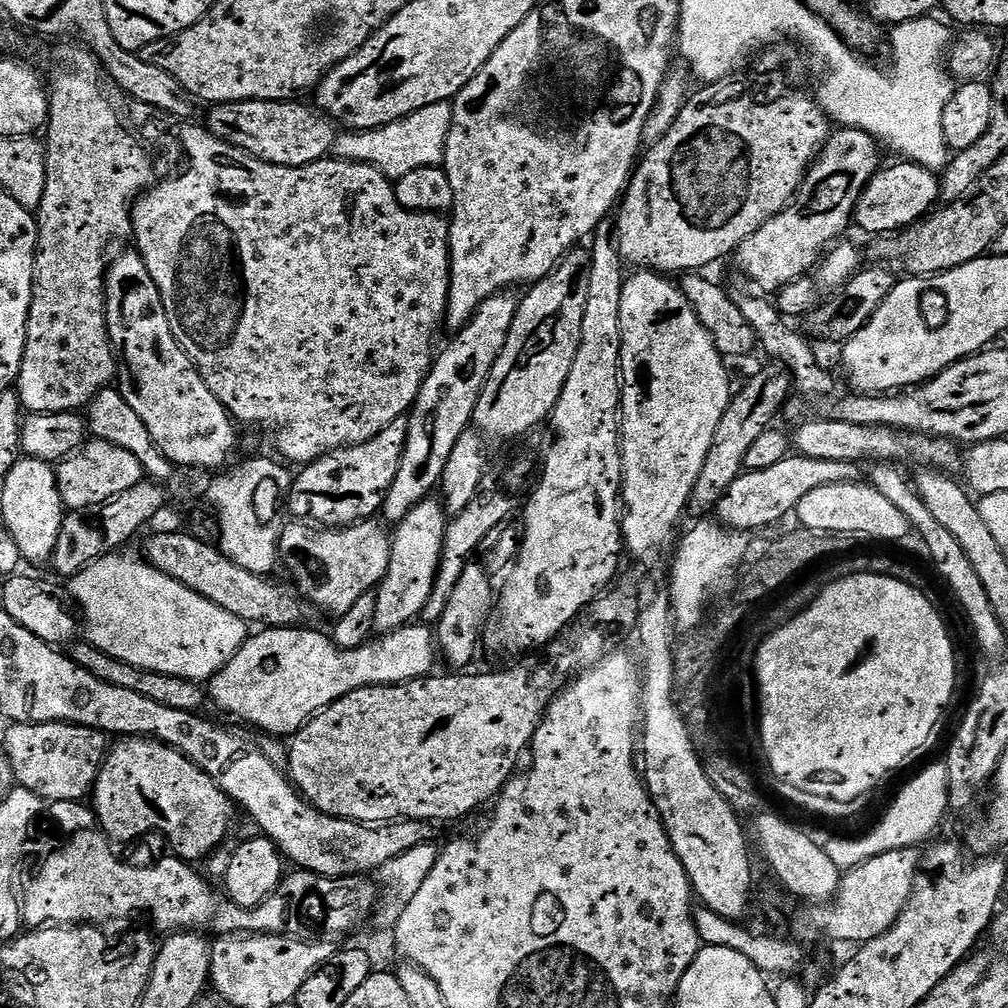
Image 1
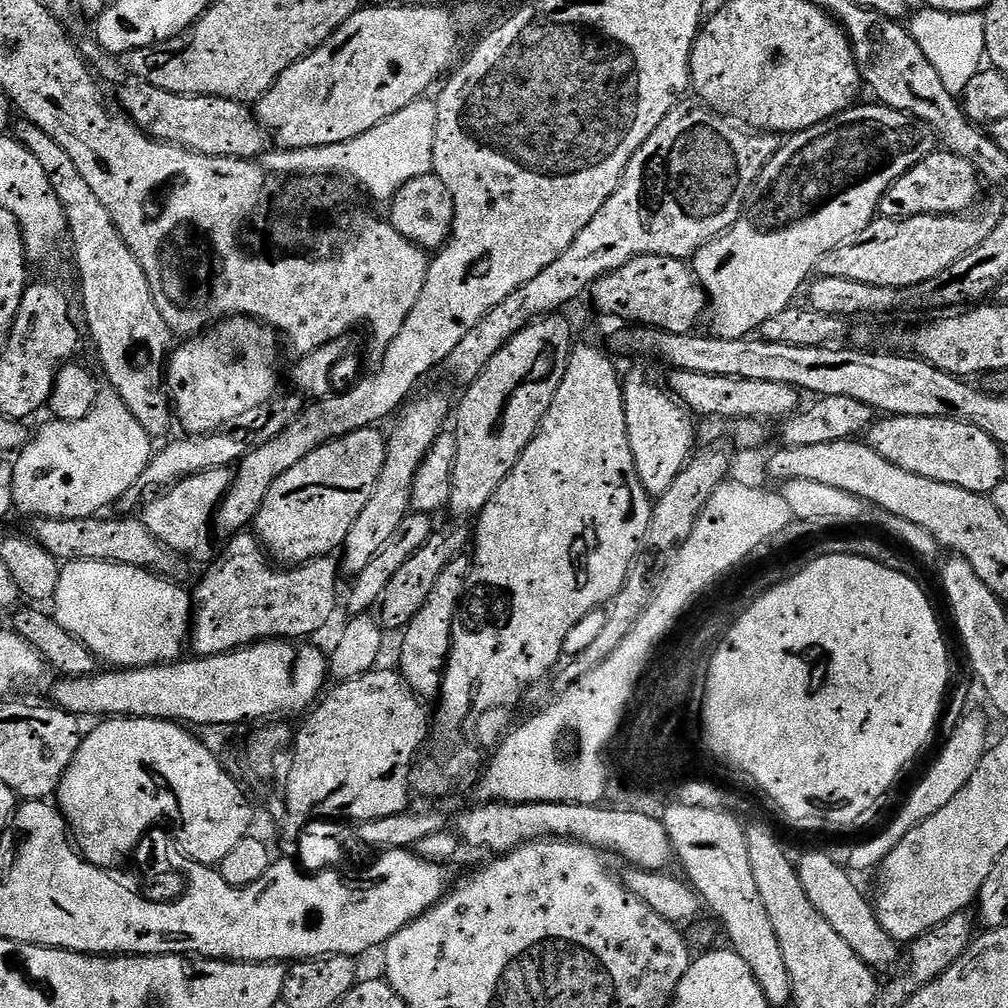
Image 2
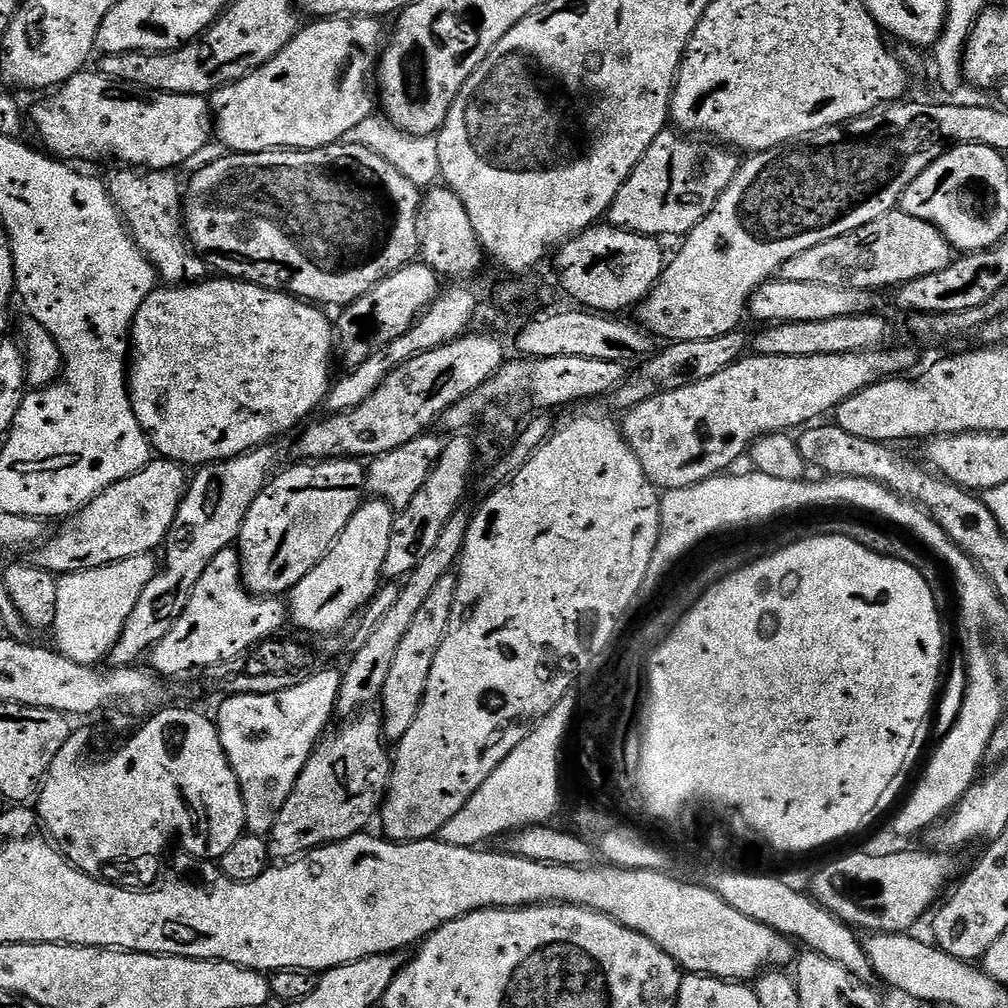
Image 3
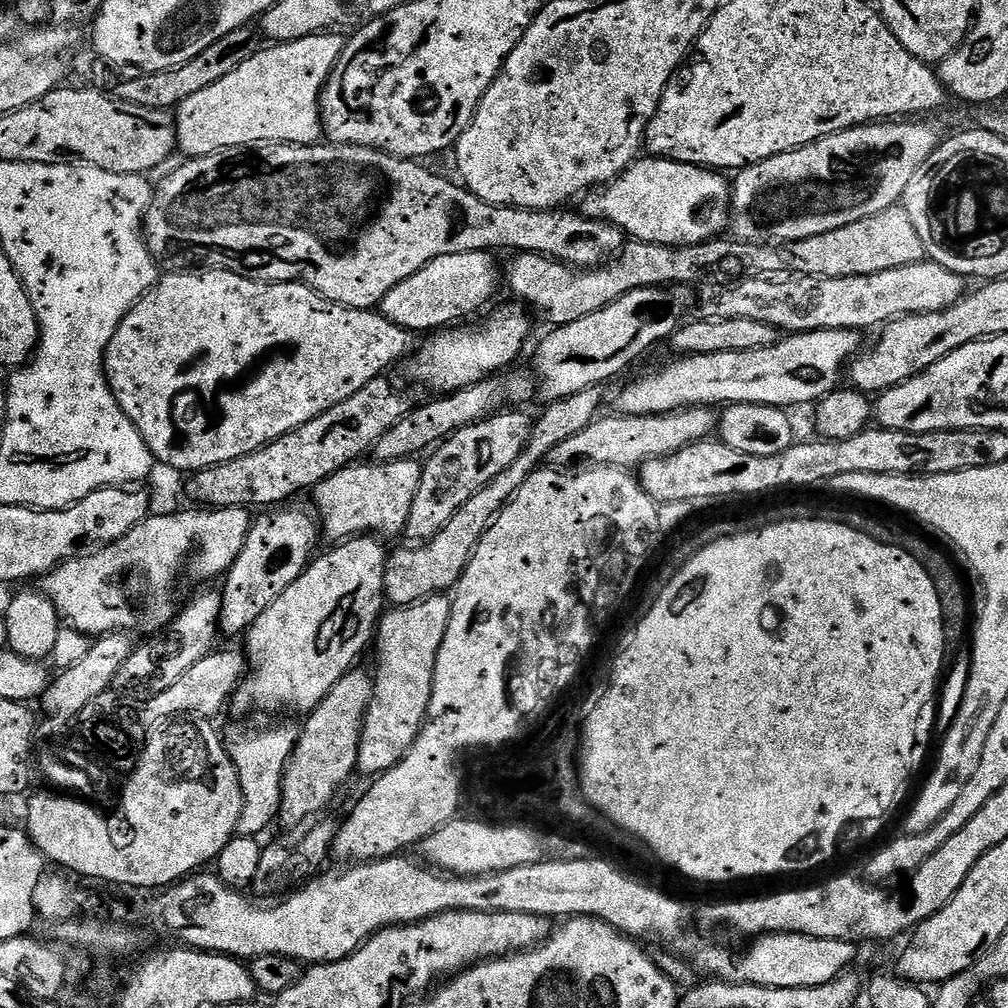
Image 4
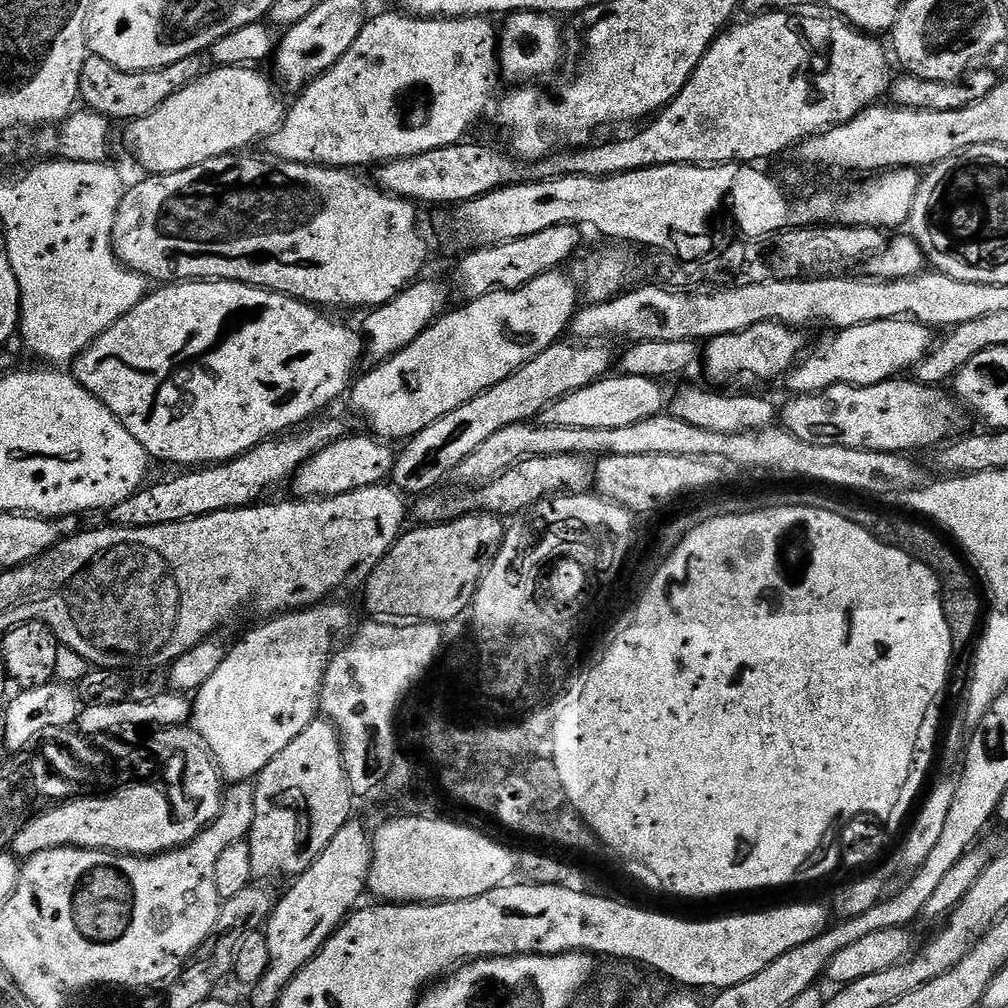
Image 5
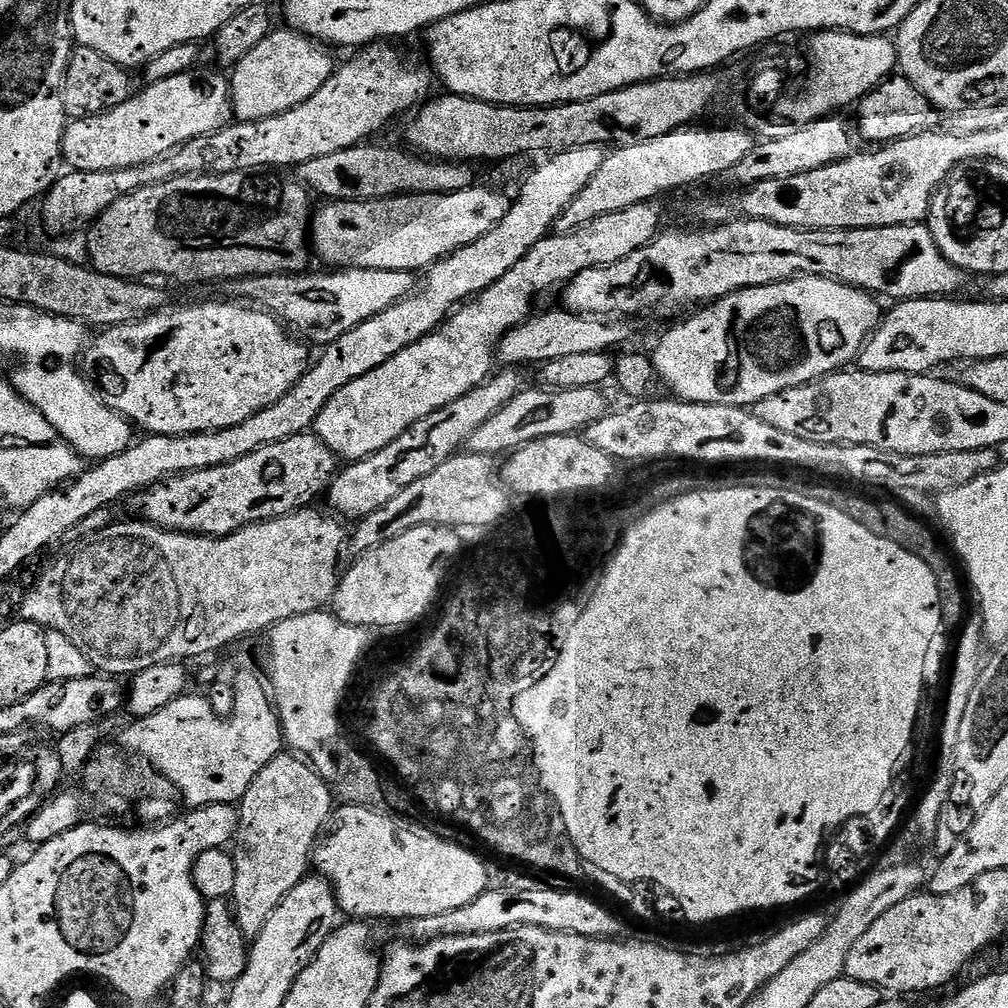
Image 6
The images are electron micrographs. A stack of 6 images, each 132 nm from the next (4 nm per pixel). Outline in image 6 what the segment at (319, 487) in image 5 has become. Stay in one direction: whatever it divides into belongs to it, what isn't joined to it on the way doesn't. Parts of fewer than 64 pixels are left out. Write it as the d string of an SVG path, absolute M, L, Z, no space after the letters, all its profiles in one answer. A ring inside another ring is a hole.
M301 434L291 436L282 442L274 442L238 458L234 462L226 462L222 466L214 466L206 470L194 470L193 472L184 472L180 476L169 476L167 480L161 480L158 484L152 484L143 492L137 492L131 497L132 508L137 512L141 521L156 524L159 528L169 528L171 532L193 532L195 536L229 536L238 530L242 530L251 524L260 524L264 520L273 520L279 516L289 516L292 512L299 512L300 509L309 507L316 499L323 497L328 491L328 485L331 484L333 476L338 471L338 457L314 434Z

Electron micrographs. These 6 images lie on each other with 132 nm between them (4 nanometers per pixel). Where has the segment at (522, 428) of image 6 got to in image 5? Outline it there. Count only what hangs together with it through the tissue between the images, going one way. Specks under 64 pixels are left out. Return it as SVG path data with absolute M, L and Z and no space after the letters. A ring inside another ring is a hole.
M609 374L599 380L595 380L590 386L582 390L574 390L562 398L558 398L553 404L549 404L538 416L539 423L550 426L574 426L575 428L613 428L614 426L634 426L634 422L642 422L651 416L659 416L665 411L666 396L664 400L664 386L659 380L650 378L636 378L634 376L622 376Z

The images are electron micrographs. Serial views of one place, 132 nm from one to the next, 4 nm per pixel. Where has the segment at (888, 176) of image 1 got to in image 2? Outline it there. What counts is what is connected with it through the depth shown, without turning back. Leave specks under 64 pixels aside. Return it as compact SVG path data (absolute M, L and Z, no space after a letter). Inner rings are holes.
M937 150L918 162L886 194L880 203L879 215L890 220L905 220L911 216L955 216L969 211L982 187L974 166L966 158L958 158L953 152Z

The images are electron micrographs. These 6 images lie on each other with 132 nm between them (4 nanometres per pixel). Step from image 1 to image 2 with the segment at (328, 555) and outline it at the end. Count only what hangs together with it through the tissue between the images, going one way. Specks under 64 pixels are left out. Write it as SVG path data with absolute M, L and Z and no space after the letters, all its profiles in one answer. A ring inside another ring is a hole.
M245 530L237 532L231 537L232 545L229 546L229 556L221 562L217 568L212 568L205 574L200 585L194 591L194 607L192 610L192 627L190 629L190 648L192 648L197 657L202 656L221 656L227 652L236 652L240 648L247 648L248 645L257 642L267 642L269 640L286 640L289 642L300 642L305 638L312 638L315 632L320 632L332 620L332 615L336 612L336 599L340 596L340 576L342 577L342 568L339 563L335 564L335 559L332 556L322 556L318 560L312 560L308 564L299 566L272 568L273 561L270 559L269 553L266 551L263 544L251 531Z

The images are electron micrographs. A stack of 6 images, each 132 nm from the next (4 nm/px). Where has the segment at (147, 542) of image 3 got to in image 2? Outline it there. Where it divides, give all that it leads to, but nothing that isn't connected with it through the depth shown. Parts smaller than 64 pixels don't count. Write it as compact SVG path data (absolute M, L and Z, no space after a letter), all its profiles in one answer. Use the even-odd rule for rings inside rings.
M231 467L215 468L206 470L202 474L187 476L185 480L178 481L175 486L167 489L163 494L157 495L160 496L157 500L152 500L145 506L144 513L142 513L143 522L150 530L150 534L154 534L158 542L165 544L172 552L183 554L188 558L196 555L204 556L212 548L212 520L214 524L214 517L229 495L233 484L234 472Z

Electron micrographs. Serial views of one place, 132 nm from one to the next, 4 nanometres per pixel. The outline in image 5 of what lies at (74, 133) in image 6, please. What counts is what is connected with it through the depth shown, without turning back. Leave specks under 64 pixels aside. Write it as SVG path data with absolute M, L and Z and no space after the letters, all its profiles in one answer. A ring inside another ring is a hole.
M252 66L243 68L213 67L205 71L194 82L190 82L182 90L175 92L158 110L146 114L142 118L131 121L124 132L124 140L128 143L130 151L136 155L136 160L145 169L145 173L153 176L174 174L178 170L190 170L190 166L198 166L207 160L219 156L239 153L247 144L252 144L256 139L267 137L279 124L282 123L286 111L286 104L276 97L277 89L273 81L260 73Z

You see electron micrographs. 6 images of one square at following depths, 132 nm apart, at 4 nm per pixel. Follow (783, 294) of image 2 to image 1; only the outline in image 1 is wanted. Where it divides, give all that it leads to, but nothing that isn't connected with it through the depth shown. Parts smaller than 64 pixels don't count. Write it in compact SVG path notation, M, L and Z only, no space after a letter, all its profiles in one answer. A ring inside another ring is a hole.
M837 127L816 153L788 207L736 247L734 261L740 267L739 271L758 282L769 294L775 294L790 281L811 273L825 249L837 243L848 224L850 228L853 223L862 190L882 167L879 147L877 137L860 128Z

